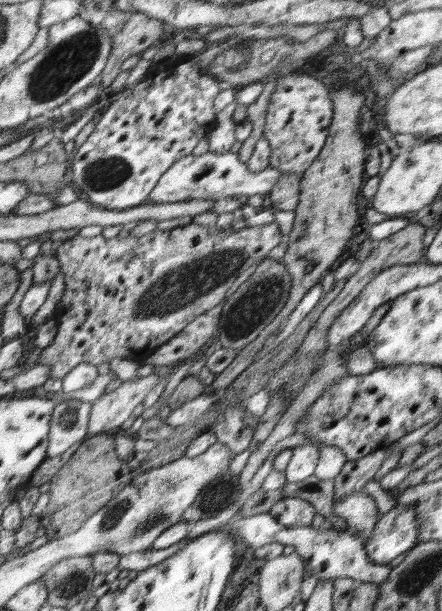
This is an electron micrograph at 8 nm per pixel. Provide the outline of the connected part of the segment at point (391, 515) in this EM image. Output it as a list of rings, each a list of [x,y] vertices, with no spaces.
[[[396,505],[381,516],[373,536],[365,542],[367,558],[373,564],[388,565],[401,553],[410,551],[419,540],[417,505],[407,507]]]

